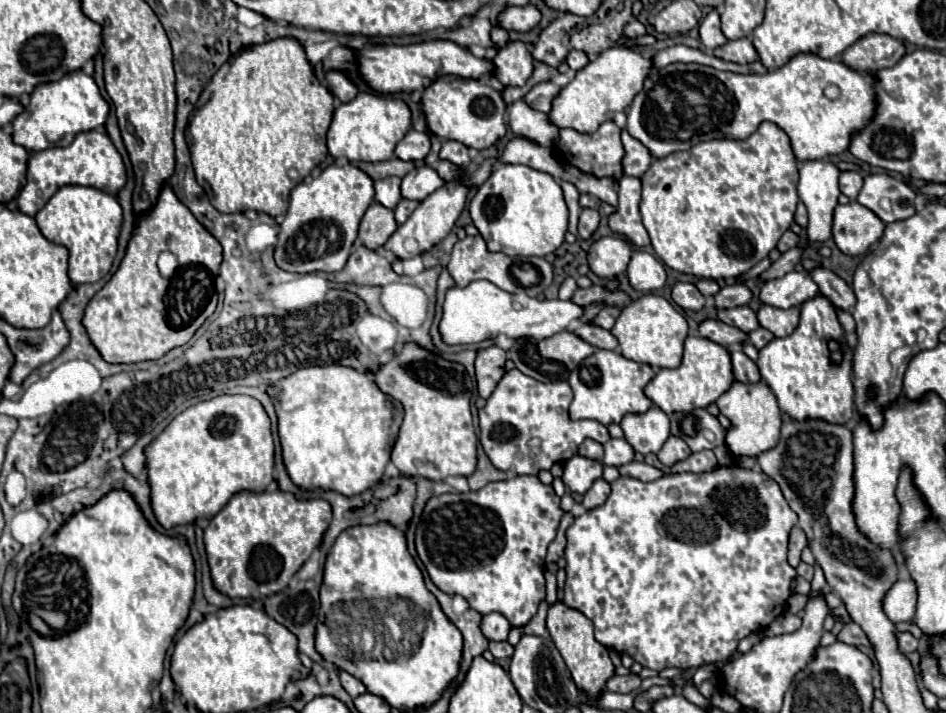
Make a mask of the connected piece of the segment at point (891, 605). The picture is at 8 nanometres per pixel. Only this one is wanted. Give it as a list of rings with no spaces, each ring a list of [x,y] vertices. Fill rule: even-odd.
[[[903,570],[899,572],[899,578],[895,582],[895,586],[887,592],[885,600],[883,600],[883,610],[887,614],[887,618],[891,622],[905,622],[905,620],[913,620],[915,616],[915,604],[917,604],[917,590],[913,580],[909,578],[909,574]]]

